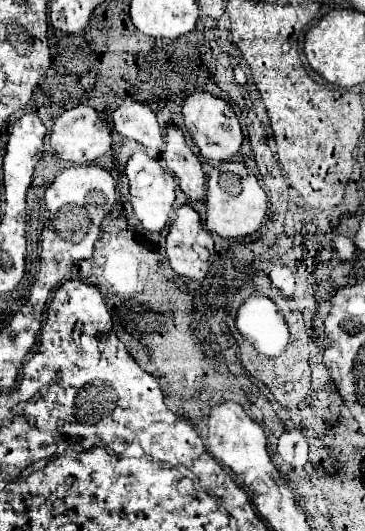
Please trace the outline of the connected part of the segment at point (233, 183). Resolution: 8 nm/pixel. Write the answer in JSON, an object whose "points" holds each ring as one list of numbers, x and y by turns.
{"points":[[221,163,209,173,207,189,207,231,221,235,223,239,243,241,259,231,267,213,267,195,259,185,259,179,245,163]]}

